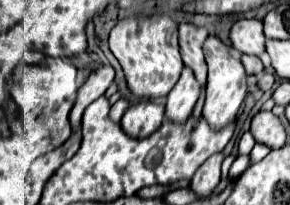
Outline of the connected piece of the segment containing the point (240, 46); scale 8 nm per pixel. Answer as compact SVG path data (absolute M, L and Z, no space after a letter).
M242 18L236 21L230 30L232 46L242 54L254 54L268 66L268 54L264 50L262 22L256 18Z

